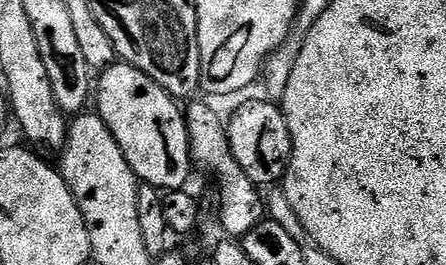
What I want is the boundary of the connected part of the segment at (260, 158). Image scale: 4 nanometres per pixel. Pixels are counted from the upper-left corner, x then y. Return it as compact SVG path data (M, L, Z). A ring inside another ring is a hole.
M273 101L246 102L231 118L228 118L228 137L232 156L236 156L236 164L244 168L244 176L252 180L254 185L265 188L281 183L286 177L286 168L290 164L292 140L288 132L286 116Z

